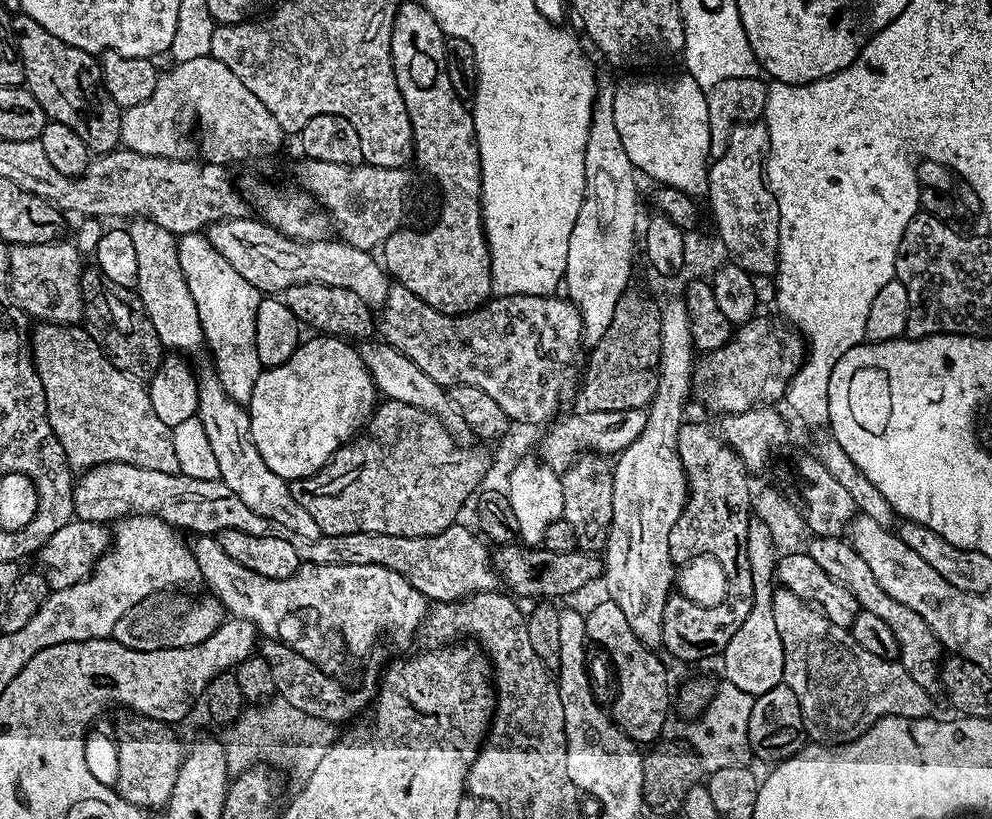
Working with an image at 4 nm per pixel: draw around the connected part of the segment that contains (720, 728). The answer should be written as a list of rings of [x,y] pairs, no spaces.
[[[720,682],[715,685],[712,701],[700,711],[700,715],[691,717],[685,723],[688,725],[682,733],[683,739],[698,754],[701,765],[709,773],[722,770],[722,766],[744,764],[752,756],[752,747],[748,741],[750,710],[754,710],[754,698],[746,694],[746,690],[738,690],[738,686]]]

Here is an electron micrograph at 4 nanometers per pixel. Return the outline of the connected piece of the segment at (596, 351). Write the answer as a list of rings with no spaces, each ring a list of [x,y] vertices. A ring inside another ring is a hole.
[[[629,290],[620,296],[610,327],[590,349],[582,392],[575,409],[584,413],[645,409],[657,390],[661,354],[659,307],[648,297]]]

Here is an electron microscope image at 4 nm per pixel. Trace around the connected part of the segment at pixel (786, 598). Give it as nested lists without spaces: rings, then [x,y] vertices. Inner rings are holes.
[[[777,587],[772,598],[774,627],[782,638],[785,652],[784,683],[794,690],[798,706],[804,715],[804,731],[809,741],[835,746],[856,740],[866,730],[870,730],[883,716],[925,719],[932,708],[929,689],[918,686],[914,678],[896,660],[883,660],[870,650],[862,650],[854,642],[851,631],[831,624],[819,608],[806,603],[802,598],[790,594],[790,590]]]

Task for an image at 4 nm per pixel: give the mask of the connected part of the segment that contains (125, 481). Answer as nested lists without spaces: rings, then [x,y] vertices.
[[[100,464],[97,468],[87,469],[81,476],[84,477],[75,481],[72,490],[72,511],[77,520],[115,522],[126,516],[157,516],[174,528],[191,534],[240,530],[246,534],[267,536],[270,532],[267,518],[250,510],[221,479],[202,481],[129,464]]]

